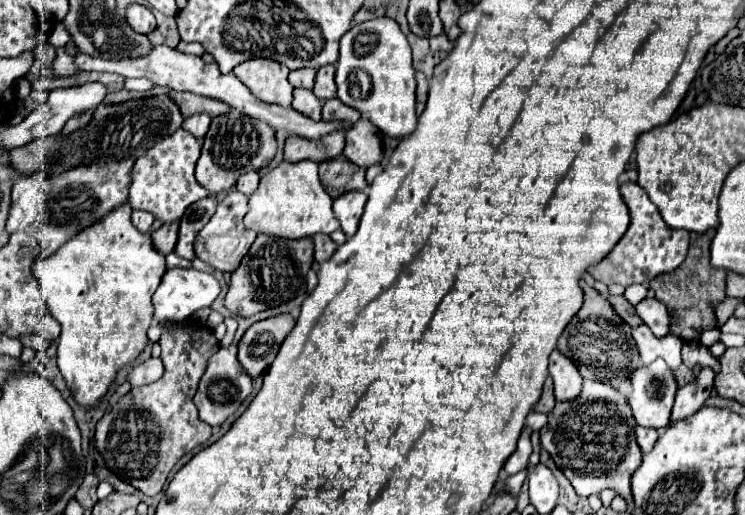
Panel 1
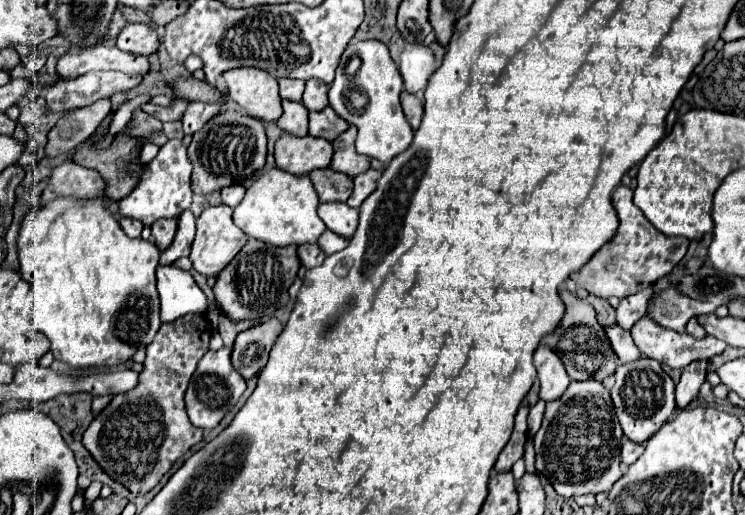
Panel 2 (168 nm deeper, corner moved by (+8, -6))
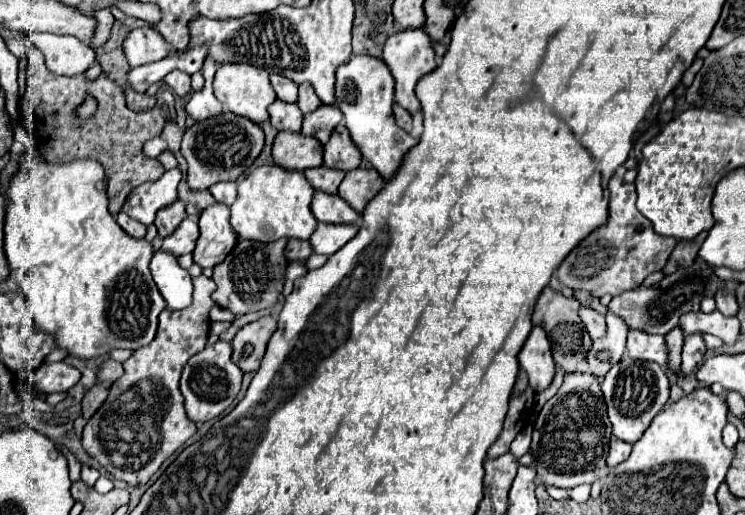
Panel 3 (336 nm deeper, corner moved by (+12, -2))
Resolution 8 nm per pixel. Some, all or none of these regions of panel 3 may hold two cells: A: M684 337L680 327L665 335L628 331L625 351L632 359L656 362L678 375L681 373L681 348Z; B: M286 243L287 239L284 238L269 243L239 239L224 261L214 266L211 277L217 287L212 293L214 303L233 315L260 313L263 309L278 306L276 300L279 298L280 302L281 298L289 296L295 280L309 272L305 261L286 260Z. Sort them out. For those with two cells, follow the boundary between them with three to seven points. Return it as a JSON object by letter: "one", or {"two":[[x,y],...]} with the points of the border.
{"A":{"two":[[664,335],[664,346],[667,356],[666,366]]},"B":{"two":[[288,261],[284,268],[283,286],[280,293],[282,297]]}}

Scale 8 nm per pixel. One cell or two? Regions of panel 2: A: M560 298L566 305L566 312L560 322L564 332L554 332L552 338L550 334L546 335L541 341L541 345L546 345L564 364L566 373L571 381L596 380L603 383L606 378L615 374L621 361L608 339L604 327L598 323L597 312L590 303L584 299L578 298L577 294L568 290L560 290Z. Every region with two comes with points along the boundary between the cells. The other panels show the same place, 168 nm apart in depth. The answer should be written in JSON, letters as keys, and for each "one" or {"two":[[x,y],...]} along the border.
{"A":"one"}

